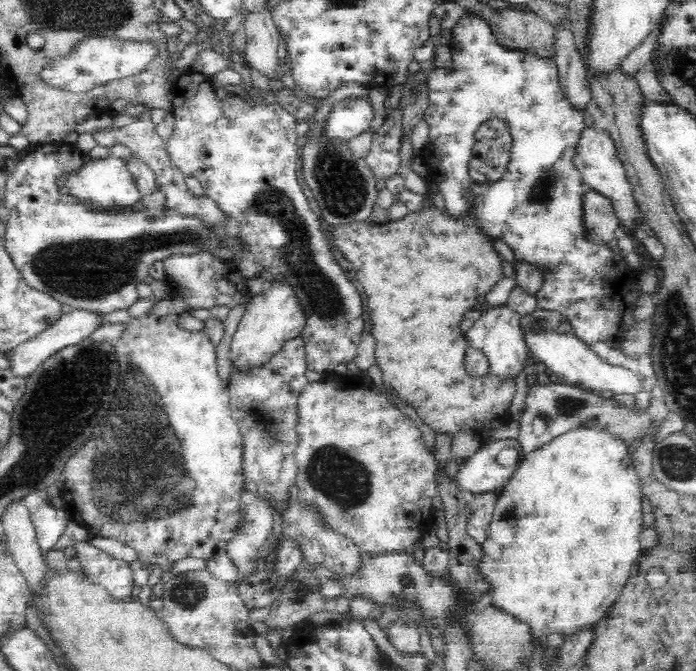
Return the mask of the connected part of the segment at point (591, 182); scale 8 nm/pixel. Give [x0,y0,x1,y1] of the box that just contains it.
[573,126,640,226]

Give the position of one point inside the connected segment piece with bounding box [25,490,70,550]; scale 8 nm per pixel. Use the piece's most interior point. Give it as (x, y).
(49, 523)

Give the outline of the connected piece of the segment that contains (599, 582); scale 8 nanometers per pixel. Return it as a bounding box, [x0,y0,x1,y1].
[481,420,645,637]

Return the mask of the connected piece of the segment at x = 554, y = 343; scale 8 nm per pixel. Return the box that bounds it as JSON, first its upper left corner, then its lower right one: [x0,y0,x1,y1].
[525,330,644,397]

